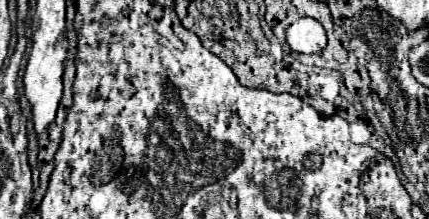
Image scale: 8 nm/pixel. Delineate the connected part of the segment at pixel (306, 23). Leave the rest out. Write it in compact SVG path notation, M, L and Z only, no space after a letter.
M302 17L288 27L286 43L296 53L318 53L326 47L326 31L316 19Z

